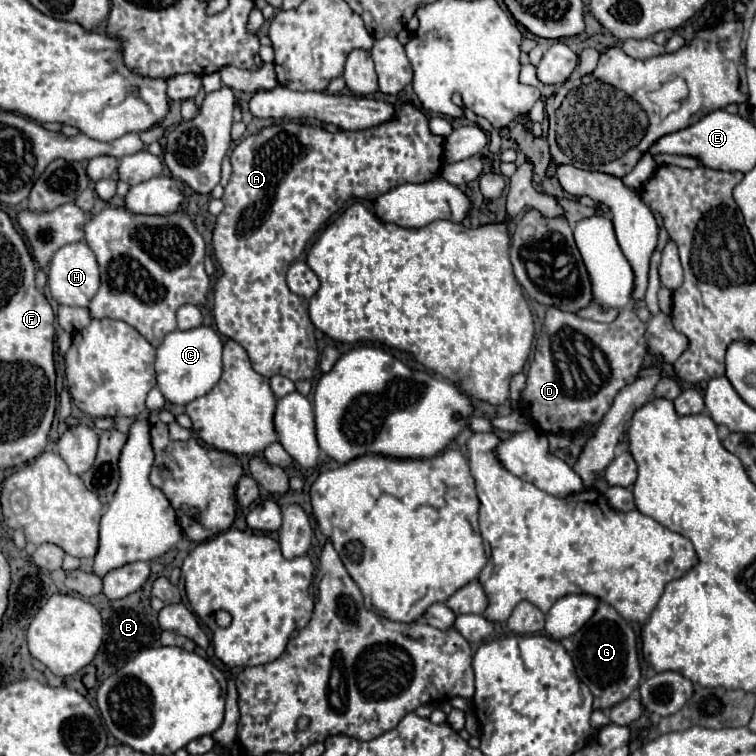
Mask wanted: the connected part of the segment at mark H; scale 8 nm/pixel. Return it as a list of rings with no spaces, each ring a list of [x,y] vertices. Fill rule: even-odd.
[[[86,242],[66,244],[66,248],[60,248],[52,256],[52,262],[50,262],[50,268],[48,268],[48,288],[50,288],[52,298],[58,304],[86,308],[90,304],[90,300],[94,298],[94,294],[98,290],[98,284],[100,284],[100,272],[98,272],[96,256],[88,248]]]

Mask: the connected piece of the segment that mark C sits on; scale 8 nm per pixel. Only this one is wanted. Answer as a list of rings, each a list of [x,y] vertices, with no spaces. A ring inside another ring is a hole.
[[[198,326],[192,330],[174,330],[166,334],[164,342],[156,352],[156,374],[158,390],[172,404],[188,404],[214,388],[222,374],[223,341],[220,334],[208,326]]]

